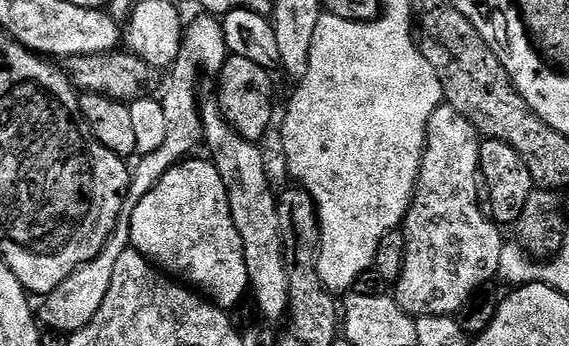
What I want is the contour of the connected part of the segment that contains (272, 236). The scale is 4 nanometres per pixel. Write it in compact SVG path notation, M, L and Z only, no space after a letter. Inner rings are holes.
M203 96L198 109L202 118L201 128L204 130L205 144L212 145L211 158L226 185L230 216L240 233L242 256L248 266L251 292L254 291L259 309L268 318L281 320L287 314L289 305L288 271L278 229L277 198L273 191L270 191L264 157L255 142L246 140L233 129L222 114L217 96Z

